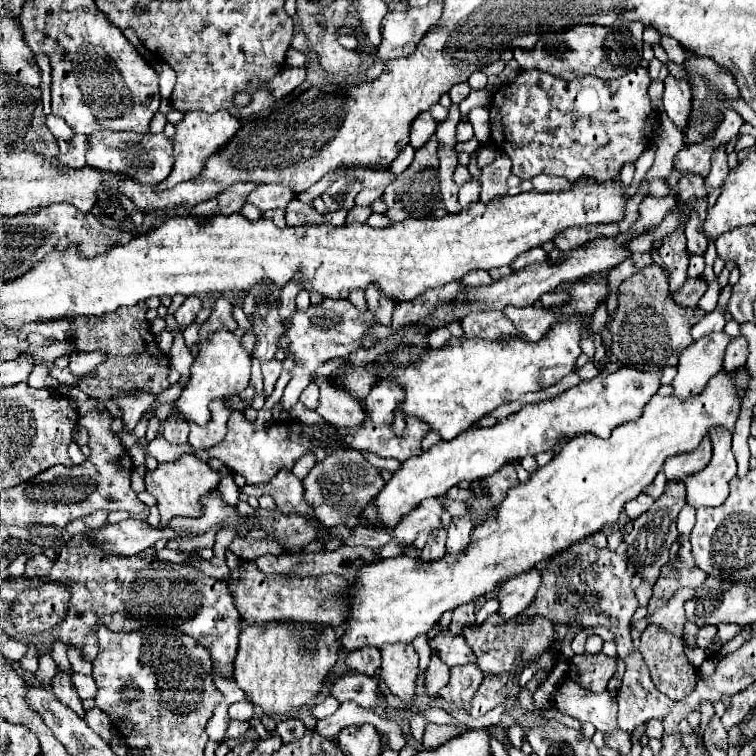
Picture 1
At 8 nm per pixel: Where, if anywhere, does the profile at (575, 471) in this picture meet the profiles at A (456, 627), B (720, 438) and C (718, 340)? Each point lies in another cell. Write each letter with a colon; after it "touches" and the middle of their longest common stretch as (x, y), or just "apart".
A: touches (462, 605)
B: touches (719, 428)
C: touches (698, 393)

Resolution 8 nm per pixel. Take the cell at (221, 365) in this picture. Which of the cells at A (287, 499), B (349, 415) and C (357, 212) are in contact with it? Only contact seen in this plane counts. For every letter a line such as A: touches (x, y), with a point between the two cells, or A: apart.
A: apart
B: apart
C: apart

